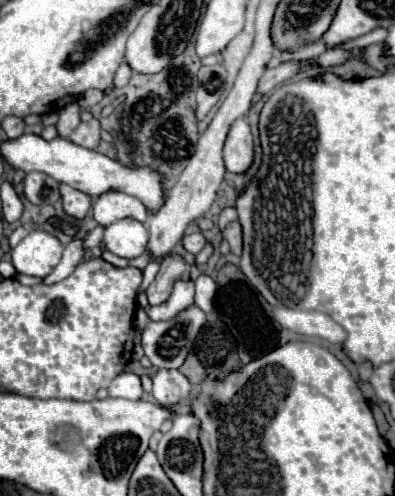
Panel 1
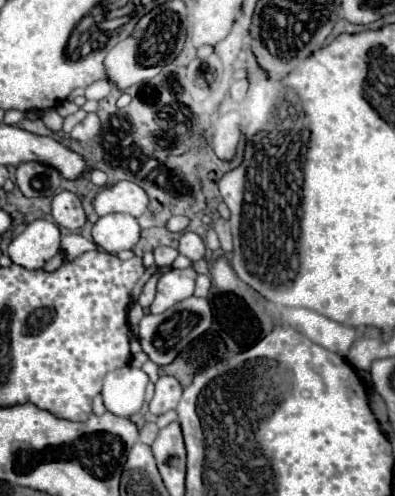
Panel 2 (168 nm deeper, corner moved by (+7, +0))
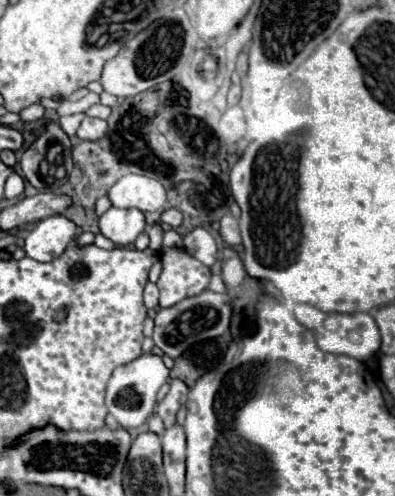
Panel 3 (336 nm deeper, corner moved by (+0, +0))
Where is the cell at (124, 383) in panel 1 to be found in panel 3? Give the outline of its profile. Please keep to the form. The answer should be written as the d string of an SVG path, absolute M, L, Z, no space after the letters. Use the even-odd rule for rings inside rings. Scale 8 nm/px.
M142 353L138 359L114 369L106 385L106 407L120 423L120 427L124 429L140 427L148 419L148 415L152 415L156 405L156 393L166 381L168 381L168 367L164 365L162 357L154 353Z

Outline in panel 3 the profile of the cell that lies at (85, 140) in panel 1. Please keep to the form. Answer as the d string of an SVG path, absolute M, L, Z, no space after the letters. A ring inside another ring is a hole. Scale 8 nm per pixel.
M86 117L78 129L78 137L80 139L86 139L86 141L96 141L96 139L102 139L106 135L106 121L102 119L94 119L94 117Z

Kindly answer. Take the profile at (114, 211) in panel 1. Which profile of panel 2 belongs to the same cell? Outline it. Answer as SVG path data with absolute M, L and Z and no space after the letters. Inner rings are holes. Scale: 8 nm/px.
M119 181L97 193L95 211L99 217L109 213L129 213L139 217L147 209L147 203L149 199L139 185L131 181Z

